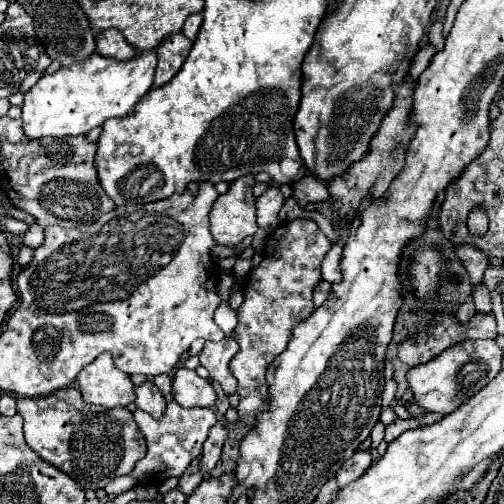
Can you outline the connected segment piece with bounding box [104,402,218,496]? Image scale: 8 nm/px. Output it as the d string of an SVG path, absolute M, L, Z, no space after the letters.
M170 402L170 404L168 404L168 408L166 408L164 416L162 416L162 420L154 420L150 414L146 414L146 412L142 412L142 410L136 410L136 412L134 412L134 420L136 420L140 432L142 432L144 438L146 438L148 452L146 452L146 456L144 456L142 460L138 460L138 464L134 466L134 470L132 470L130 474L114 478L114 480L104 488L106 494L120 496L120 494L132 490L132 488L138 486L138 484L149 482L148 478L142 480L142 478L138 478L138 476L155 476L156 478L158 474L162 474L162 472L166 472L167 470L165 479L169 477L180 478L180 476L184 474L184 470L190 466L190 462L200 456L202 444L204 444L204 440L206 440L210 428L218 422L218 418L216 418L216 414L214 414L212 408L184 408L184 406L176 404L176 402Z

